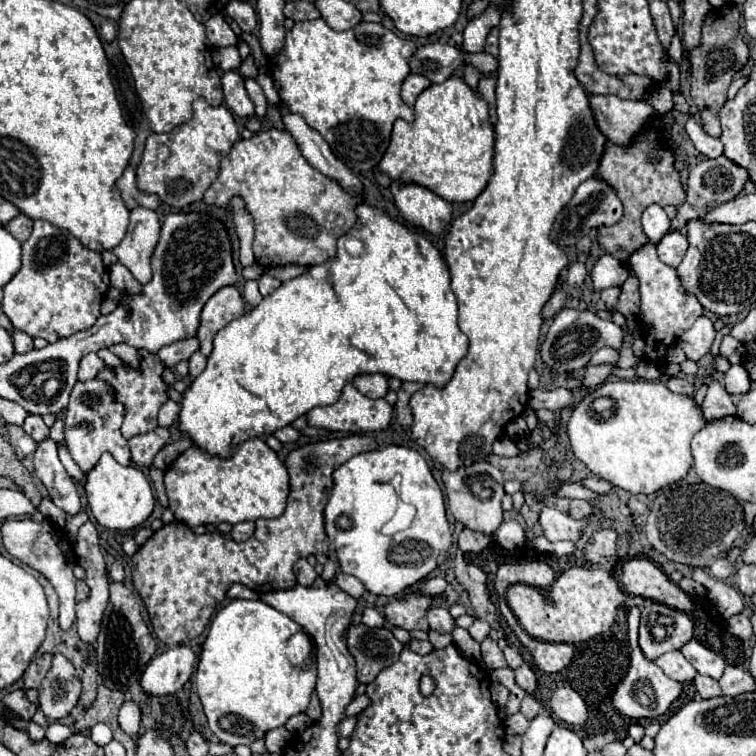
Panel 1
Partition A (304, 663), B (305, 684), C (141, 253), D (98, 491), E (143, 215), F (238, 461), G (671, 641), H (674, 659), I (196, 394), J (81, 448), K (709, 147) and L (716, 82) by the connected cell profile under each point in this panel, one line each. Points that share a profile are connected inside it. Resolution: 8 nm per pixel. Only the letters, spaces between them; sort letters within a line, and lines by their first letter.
A B
C E
D
F
G
H
I
J
K
L

